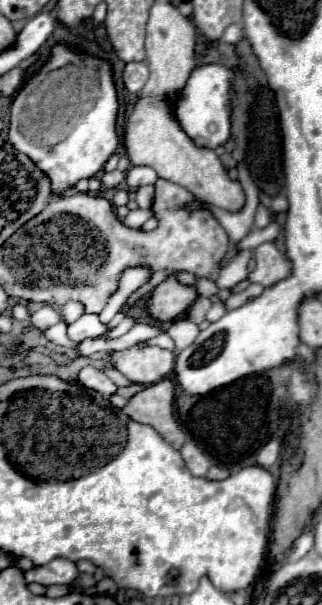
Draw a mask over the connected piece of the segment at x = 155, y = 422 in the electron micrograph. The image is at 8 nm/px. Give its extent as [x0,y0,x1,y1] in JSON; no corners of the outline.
[123,380,185,448]

